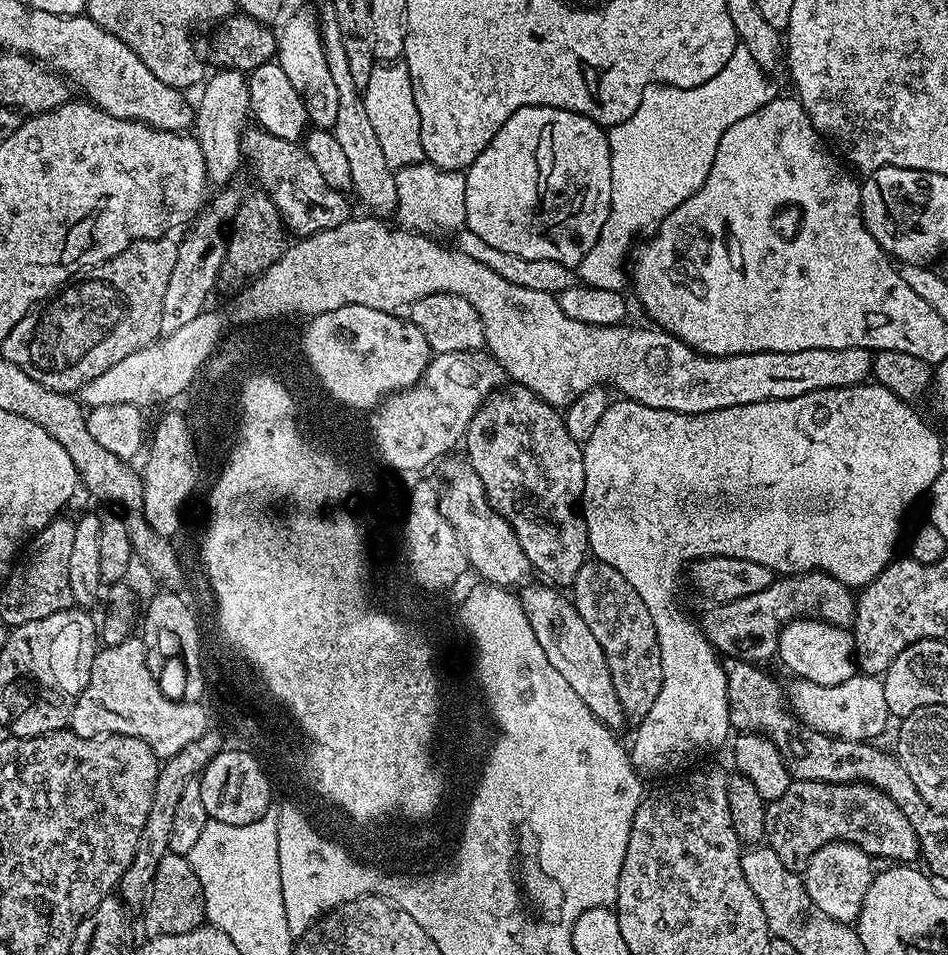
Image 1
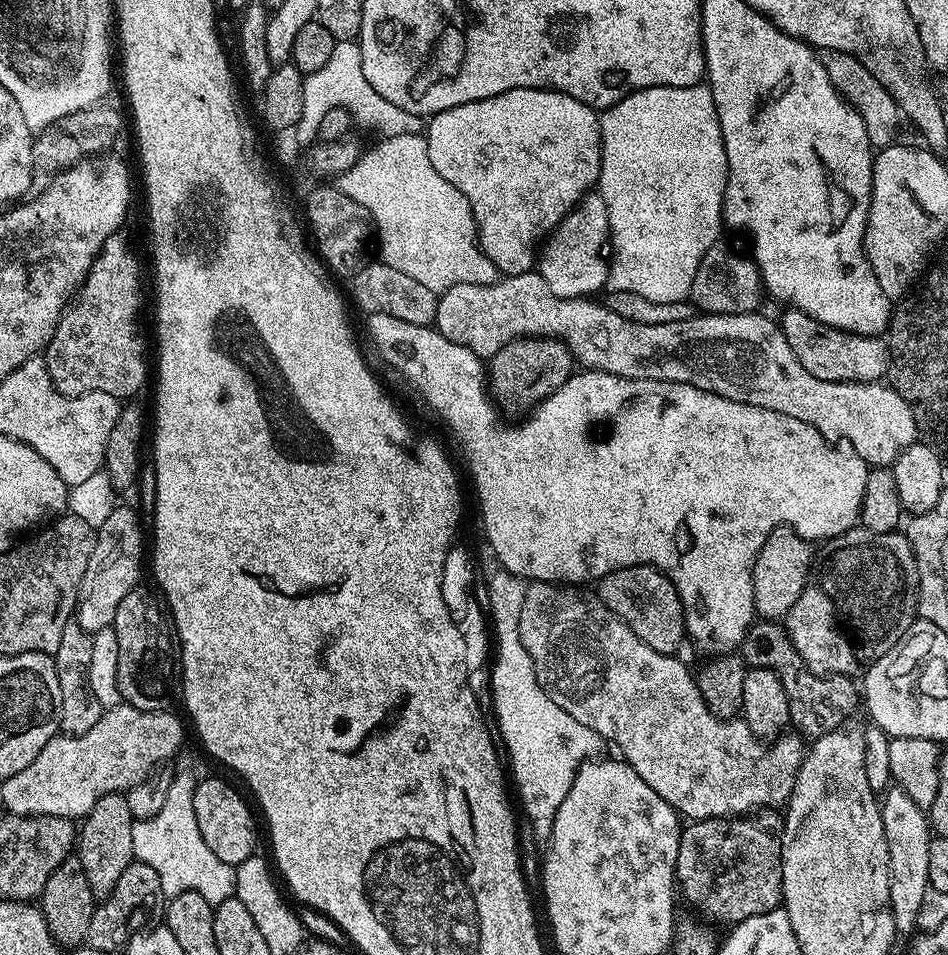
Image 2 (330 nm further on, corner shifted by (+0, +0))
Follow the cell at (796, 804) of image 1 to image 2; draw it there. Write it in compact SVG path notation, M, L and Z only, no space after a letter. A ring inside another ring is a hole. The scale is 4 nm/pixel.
M757 810L747 816L729 816L723 820L697 820L680 833L676 884L678 892L692 908L701 912L705 921L735 926L754 914L766 914L781 907L784 899L780 873L780 841L784 831L784 816L776 810Z

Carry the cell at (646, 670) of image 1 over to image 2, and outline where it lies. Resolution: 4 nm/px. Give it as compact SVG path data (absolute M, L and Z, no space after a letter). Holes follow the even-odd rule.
M648 564L619 568L600 577L598 587L600 601L620 616L650 650L658 650L663 656L676 656L679 648L686 644L684 607L678 598L678 590L672 579L657 568Z

